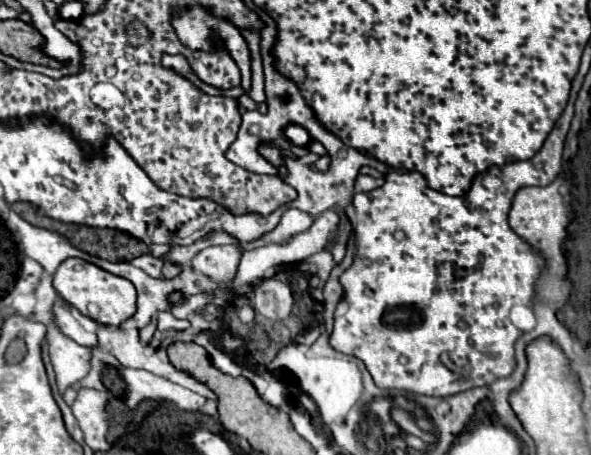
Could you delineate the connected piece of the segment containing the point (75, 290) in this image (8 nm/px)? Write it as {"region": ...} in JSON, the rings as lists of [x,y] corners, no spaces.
{"region":[[[71,257],[57,267],[53,285],[67,303],[71,303],[83,315],[87,315],[103,325],[121,325],[125,319],[133,317],[137,311],[137,293],[135,293],[135,285],[131,285],[131,281],[127,281],[123,277],[115,277],[113,273],[109,273],[89,261],[83,261],[79,257]]]}

